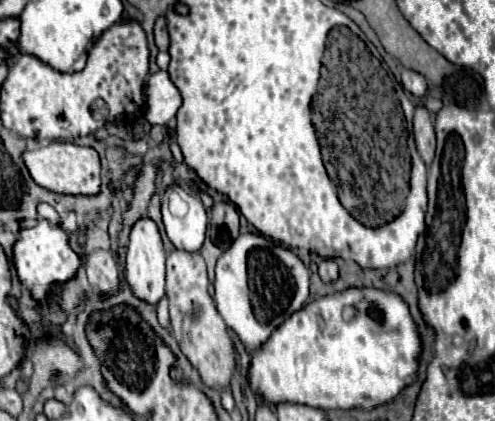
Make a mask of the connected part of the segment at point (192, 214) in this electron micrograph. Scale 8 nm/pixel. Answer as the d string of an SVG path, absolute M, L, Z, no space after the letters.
M170 187L170 189L178 191L178 195L186 201L188 211L184 217L174 217L170 213L170 197L168 197L170 191L166 191L166 195L162 197L162 217L164 217L168 239L176 249L198 253L206 239L206 227L208 227L206 209L196 195L190 195L180 187Z

